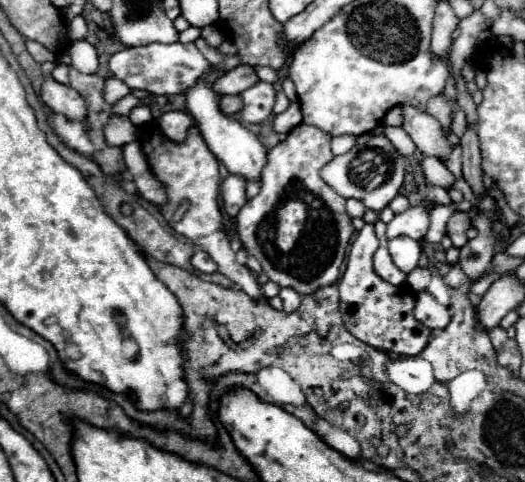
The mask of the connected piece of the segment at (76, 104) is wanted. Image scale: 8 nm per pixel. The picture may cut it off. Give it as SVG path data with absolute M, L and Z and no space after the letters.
M45 77L41 87L41 101L55 113L61 113L75 121L85 121L87 107L83 97L69 85L57 83L53 77Z

